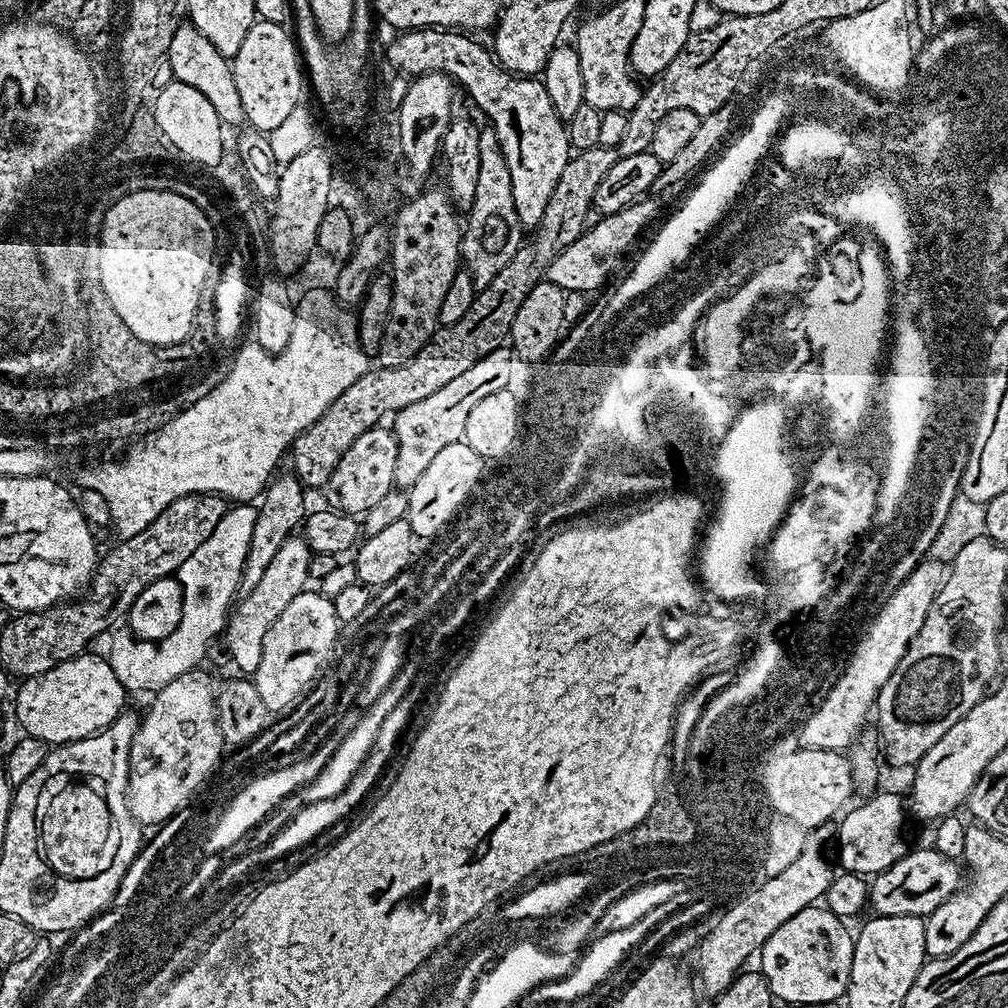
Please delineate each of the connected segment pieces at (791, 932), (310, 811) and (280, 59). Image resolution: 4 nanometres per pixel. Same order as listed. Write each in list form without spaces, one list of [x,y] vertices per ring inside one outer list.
[[[816,904],[807,907],[806,910],[799,911],[798,914],[794,915],[793,918],[790,918],[789,922],[784,922],[782,926],[780,926],[778,930],[776,930],[774,934],[767,939],[767,942],[763,944],[758,954],[758,961],[760,960],[760,965],[758,966],[761,975],[766,977],[773,997],[778,1000],[780,998],[792,1004],[826,1004],[838,999],[839,997],[841,999],[847,993],[850,968],[853,965],[853,946],[855,944],[855,937],[853,936],[851,930],[849,932],[847,926],[848,924],[843,919],[827,910],[826,907]]]
[[[387,725],[383,731],[381,731],[376,739],[375,747],[370,751],[368,759],[366,759],[364,765],[359,770],[357,775],[353,777],[346,789],[341,791],[339,795],[332,798],[326,798],[318,800],[316,802],[307,803],[305,807],[298,811],[289,819],[286,827],[283,831],[279,832],[276,837],[272,838],[262,849],[259,849],[258,855],[264,860],[274,860],[310,841],[316,836],[320,835],[326,828],[348,815],[350,810],[356,807],[367,794],[371,791],[371,787],[374,781],[376,781],[377,775],[385,766],[385,762],[388,760],[390,754],[395,748],[397,738],[400,732],[398,725]]]
[[[257,19],[246,34],[246,42],[242,42],[242,50],[238,50],[238,54],[231,57],[230,63],[234,82],[238,86],[238,98],[242,98],[244,120],[253,129],[265,134],[272,132],[274,126],[279,126],[290,114],[290,110],[294,110],[294,106],[301,103],[300,91],[303,88],[305,91],[306,88],[306,80],[302,75],[302,60],[298,55],[298,45],[293,33],[285,25]]]

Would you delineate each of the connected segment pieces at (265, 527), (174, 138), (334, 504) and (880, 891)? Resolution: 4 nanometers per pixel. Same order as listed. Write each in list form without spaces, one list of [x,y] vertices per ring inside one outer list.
[[[285,470],[284,473],[282,472],[273,475],[258,500],[254,534],[250,536],[250,550],[246,554],[246,562],[240,579],[240,592],[244,594],[252,592],[254,586],[258,586],[262,574],[266,574],[266,566],[270,566],[274,554],[278,554],[282,542],[286,542],[289,536],[301,527],[306,515],[306,507],[304,508],[306,489],[304,485],[291,471]]]
[[[173,80],[165,88],[155,93],[154,105],[157,110],[157,125],[160,133],[170,140],[175,151],[196,164],[216,166],[225,158],[224,136],[220,133],[222,122],[210,106],[210,102],[194,86],[186,86],[180,80]]]
[[[377,426],[364,431],[346,450],[328,479],[322,494],[333,511],[362,516],[364,512],[388,494],[395,485],[394,468],[397,465],[395,435],[385,427]]]
[[[913,847],[901,860],[894,862],[894,866],[871,877],[867,903],[875,915],[926,918],[934,910],[938,910],[938,906],[942,906],[942,902],[946,902],[946,898],[950,898],[960,887],[961,865],[938,854],[935,847],[927,847]]]

